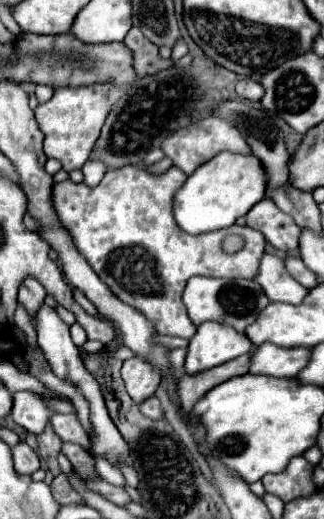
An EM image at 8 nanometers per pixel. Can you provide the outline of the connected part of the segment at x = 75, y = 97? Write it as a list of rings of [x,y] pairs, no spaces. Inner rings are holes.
[[[95,84],[81,88],[59,88],[47,104],[39,104],[35,110],[35,120],[39,130],[45,134],[45,154],[47,158],[55,158],[61,162],[65,172],[79,170],[93,146],[99,138],[99,130],[117,98],[121,98],[129,86],[113,86],[113,84]]]

